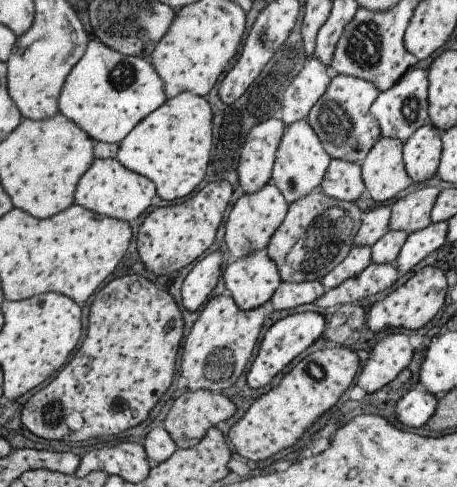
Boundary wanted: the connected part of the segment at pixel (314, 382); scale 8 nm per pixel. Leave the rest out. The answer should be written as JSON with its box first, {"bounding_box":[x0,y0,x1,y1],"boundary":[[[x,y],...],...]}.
{"bounding_box":[228,347,360,462],"boundary":[[[349,347],[324,348],[302,358],[280,384],[256,399],[248,412],[232,426],[228,438],[240,456],[260,462],[290,448],[322,414],[348,390],[360,368],[360,354]]]}

